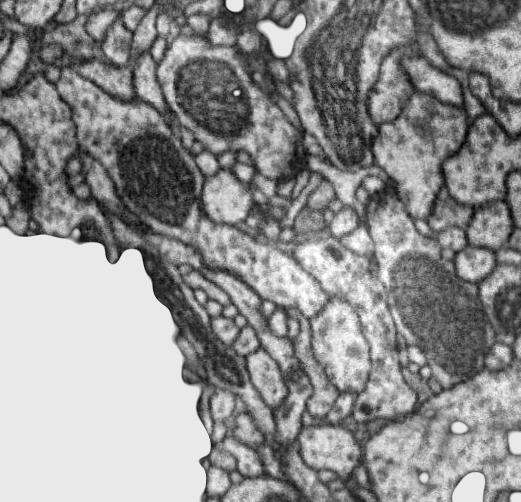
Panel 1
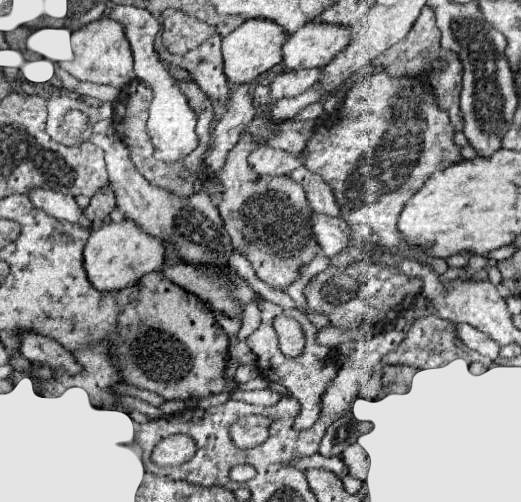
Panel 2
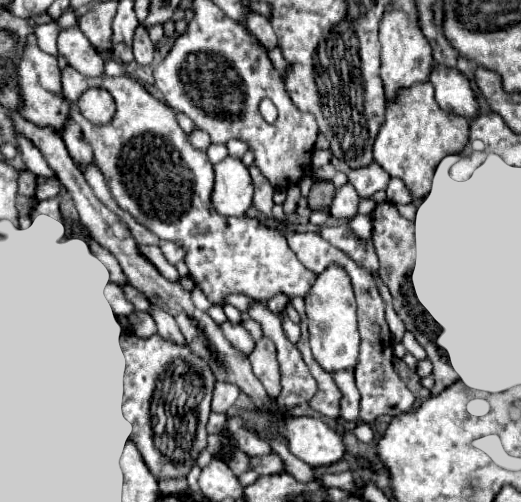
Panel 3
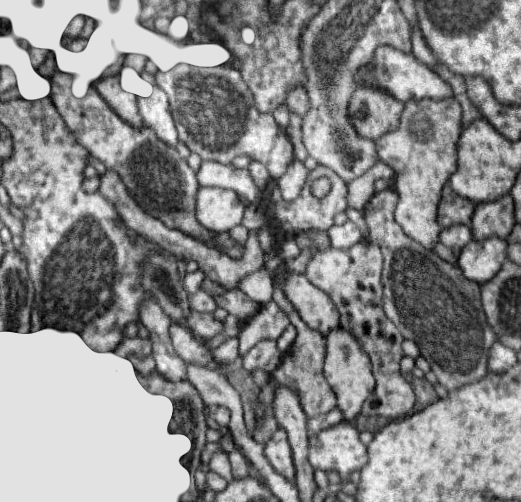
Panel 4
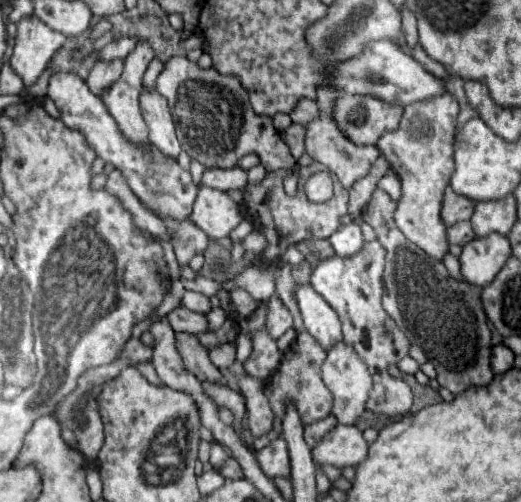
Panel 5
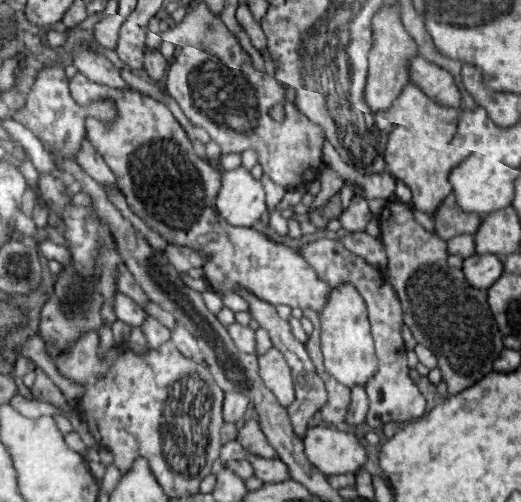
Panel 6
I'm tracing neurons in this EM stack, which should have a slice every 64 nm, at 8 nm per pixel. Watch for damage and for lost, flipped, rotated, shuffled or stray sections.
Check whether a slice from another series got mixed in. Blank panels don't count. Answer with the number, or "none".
2

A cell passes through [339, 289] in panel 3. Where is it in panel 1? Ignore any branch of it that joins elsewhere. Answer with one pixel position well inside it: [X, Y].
[338, 345]

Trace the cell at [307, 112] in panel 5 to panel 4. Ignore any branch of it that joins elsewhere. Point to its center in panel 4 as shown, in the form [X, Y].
[298, 102]

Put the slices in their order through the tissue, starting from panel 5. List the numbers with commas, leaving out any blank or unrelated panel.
5, 4, 1, 6, 3

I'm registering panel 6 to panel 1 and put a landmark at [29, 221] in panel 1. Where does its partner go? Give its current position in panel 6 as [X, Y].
[40, 226]

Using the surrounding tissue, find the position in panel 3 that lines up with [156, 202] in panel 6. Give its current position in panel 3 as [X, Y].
[145, 197]

